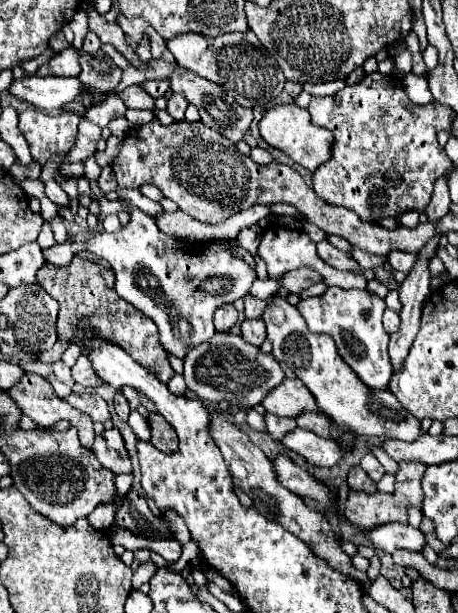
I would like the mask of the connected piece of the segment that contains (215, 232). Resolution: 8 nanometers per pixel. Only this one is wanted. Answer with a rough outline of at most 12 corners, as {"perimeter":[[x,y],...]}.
{"perimeter":[[287,203],[253,205],[221,223],[183,211],[153,219],[165,235],[199,243],[237,239],[271,213],[304,219]]}

